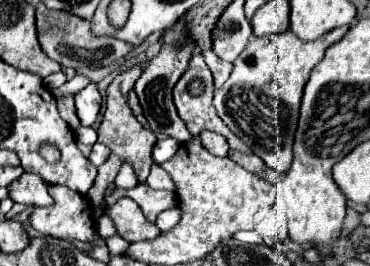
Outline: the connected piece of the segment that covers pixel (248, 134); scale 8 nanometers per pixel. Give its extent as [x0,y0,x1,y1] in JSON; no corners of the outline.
[213,25,347,173]

